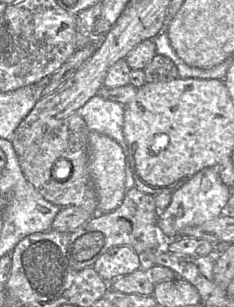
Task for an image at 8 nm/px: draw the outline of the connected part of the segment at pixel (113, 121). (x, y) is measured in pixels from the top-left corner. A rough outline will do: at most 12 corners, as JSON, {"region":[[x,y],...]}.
{"region":[[95,95],[76,113],[89,131],[125,155],[125,187],[135,187],[123,135],[124,107]]}

